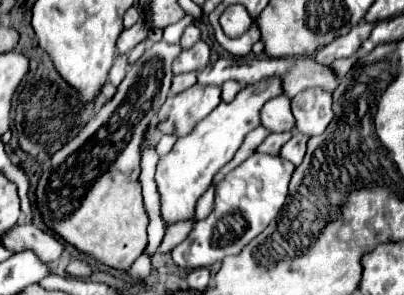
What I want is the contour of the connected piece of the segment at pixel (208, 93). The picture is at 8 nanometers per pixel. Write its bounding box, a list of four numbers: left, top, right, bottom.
[157,85,221,137]

